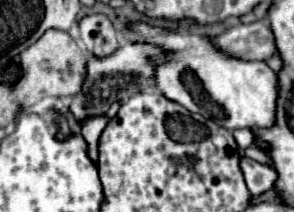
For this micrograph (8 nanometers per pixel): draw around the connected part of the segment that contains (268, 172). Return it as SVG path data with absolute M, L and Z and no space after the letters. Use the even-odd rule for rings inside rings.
M242 157L240 167L242 167L246 185L248 185L252 195L262 195L262 193L270 191L278 179L278 173L272 167L262 165L258 161L252 161L248 157Z

